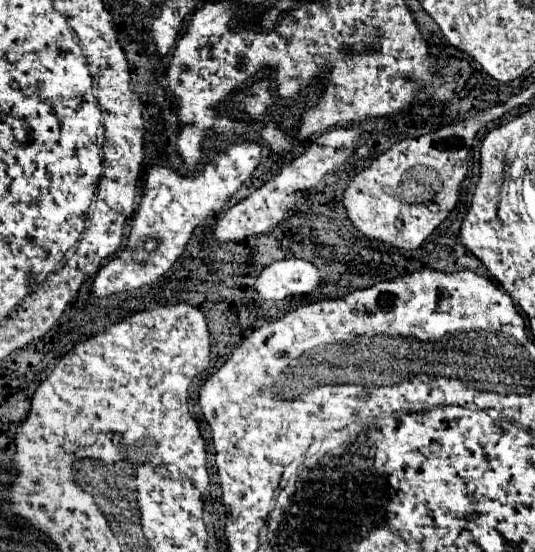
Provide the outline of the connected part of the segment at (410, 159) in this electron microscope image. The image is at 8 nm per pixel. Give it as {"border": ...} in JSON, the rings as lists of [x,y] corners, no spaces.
{"border":[[[494,109],[482,111],[470,119],[446,125],[418,139],[404,139],[396,143],[394,147],[390,147],[386,153],[382,153],[378,159],[374,159],[372,165],[364,169],[360,175],[356,175],[344,191],[344,207],[346,207],[348,219],[358,229],[358,233],[368,239],[390,243],[396,249],[406,249],[406,251],[418,249],[426,241],[426,237],[430,237],[432,231],[458,205],[460,188],[466,177],[466,167],[468,167],[468,151],[474,143],[476,133],[492,119],[496,119]]]}

